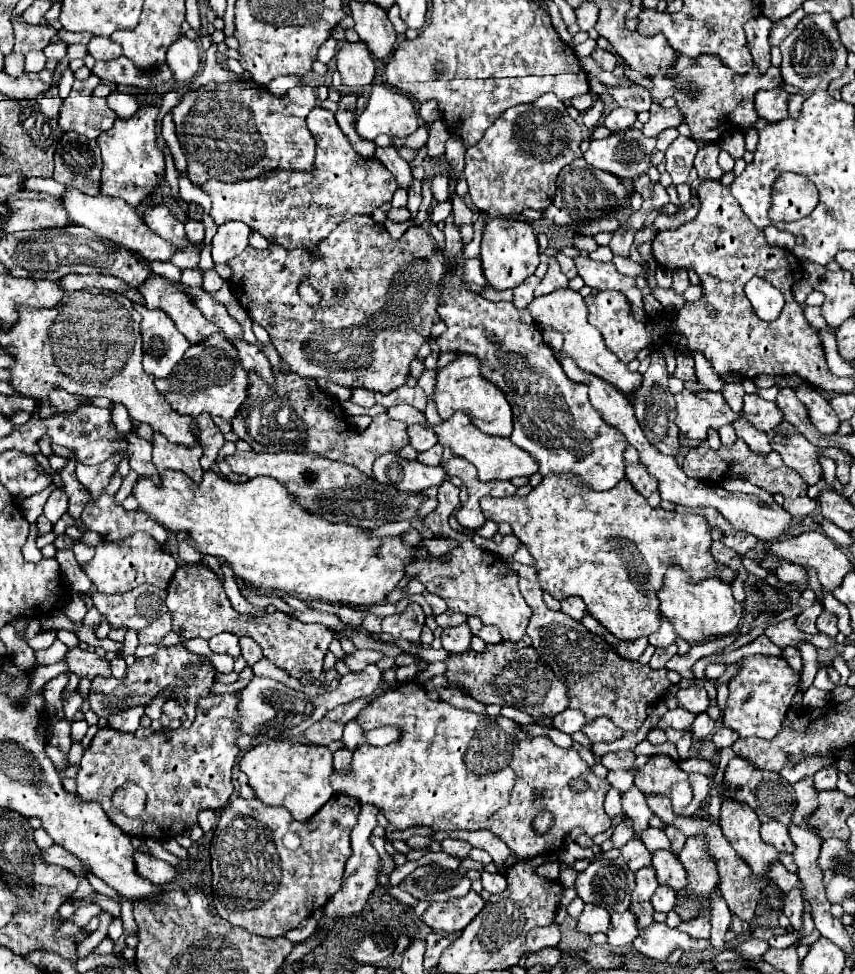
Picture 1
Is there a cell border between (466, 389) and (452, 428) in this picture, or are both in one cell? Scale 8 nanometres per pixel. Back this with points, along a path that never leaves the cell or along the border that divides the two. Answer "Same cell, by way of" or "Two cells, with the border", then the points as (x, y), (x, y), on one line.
Two cells, with the border (443, 420), (450, 419), (455, 411), (460, 411), (466, 413), (471, 423), (477, 429), (483, 431), (483, 433), (510, 438)

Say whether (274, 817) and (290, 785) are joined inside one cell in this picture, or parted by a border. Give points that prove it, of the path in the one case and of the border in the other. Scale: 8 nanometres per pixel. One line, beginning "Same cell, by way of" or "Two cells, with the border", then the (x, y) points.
Two cells, with the border (255, 797), (263, 801), (264, 804), (287, 808), (288, 812), (291, 812), (293, 819), (300, 822), (310, 820), (325, 805)

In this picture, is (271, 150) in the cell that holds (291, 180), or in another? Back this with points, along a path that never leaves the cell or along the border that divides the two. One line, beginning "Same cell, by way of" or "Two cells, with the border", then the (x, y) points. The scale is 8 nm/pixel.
Two cells, with the border (244, 180), (260, 177), (265, 173), (273, 172), (275, 169), (305, 171), (305, 173), (311, 174), (315, 168), (316, 146)

